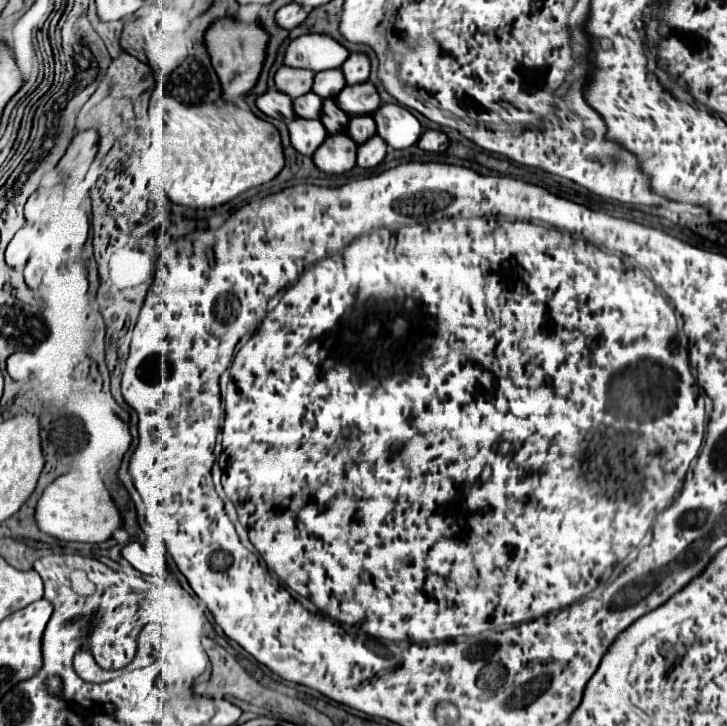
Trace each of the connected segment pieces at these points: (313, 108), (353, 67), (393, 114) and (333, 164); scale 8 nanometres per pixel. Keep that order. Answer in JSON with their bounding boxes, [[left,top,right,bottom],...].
[[293,91,323,119],[343,51,371,85],[373,103,423,149],[313,133,357,173]]

